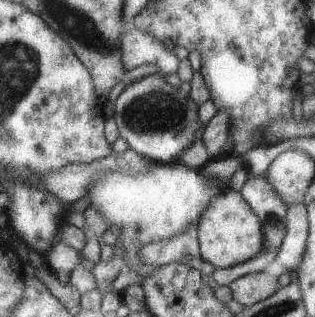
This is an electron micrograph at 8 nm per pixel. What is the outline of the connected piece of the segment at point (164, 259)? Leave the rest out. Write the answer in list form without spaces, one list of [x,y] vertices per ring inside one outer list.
[[[193,223],[187,231],[175,235],[175,237],[145,244],[141,249],[139,259],[141,259],[143,265],[185,264],[201,271],[205,278],[209,278],[215,271],[215,267],[201,256],[198,241],[198,223]]]

